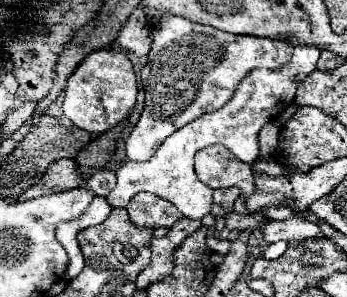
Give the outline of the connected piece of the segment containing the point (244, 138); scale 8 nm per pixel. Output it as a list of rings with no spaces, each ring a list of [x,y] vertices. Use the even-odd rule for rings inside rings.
[[[301,45],[295,47],[291,60],[285,62],[279,70],[265,70],[257,68],[251,70],[237,86],[231,102],[227,102],[223,108],[209,112],[205,116],[199,116],[197,120],[189,122],[187,126],[173,132],[155,152],[153,158],[147,162],[125,162],[117,170],[117,186],[107,196],[109,204],[113,208],[125,208],[129,200],[139,192],[151,192],[173,206],[187,218],[203,218],[211,212],[213,204],[213,189],[202,183],[193,170],[193,156],[197,150],[211,146],[211,144],[223,144],[233,154],[247,164],[253,164],[259,156],[259,130],[273,118],[277,118],[287,104],[295,100],[297,84],[316,69],[321,51],[314,46]]]

